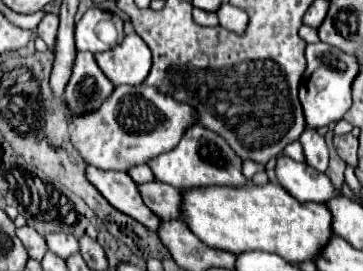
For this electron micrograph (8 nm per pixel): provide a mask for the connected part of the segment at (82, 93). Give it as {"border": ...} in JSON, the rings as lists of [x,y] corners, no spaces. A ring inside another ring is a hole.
{"border":[[[78,52],[76,64],[66,86],[66,102],[72,112],[88,112],[102,104],[112,92],[112,82],[98,68],[92,52]]]}

